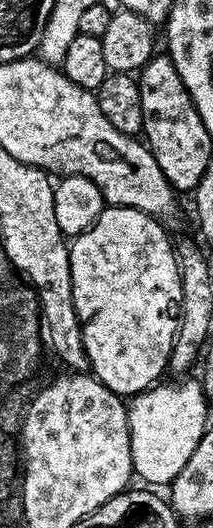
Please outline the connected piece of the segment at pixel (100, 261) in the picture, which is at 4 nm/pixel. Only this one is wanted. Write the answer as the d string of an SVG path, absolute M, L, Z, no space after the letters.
M109 206L102 210L96 222L80 236L69 244L69 265L71 266L71 286L75 298L75 310L81 323L83 334L83 346L87 350L89 368L98 382L107 386L115 395L122 398L132 398L138 392L146 391L166 375L169 367L169 356L173 353L173 340L177 336L177 326L181 315L181 268L177 264L177 253L174 241L169 241L169 236L164 232L162 221L148 216L146 212L140 212L134 208L118 208Z

